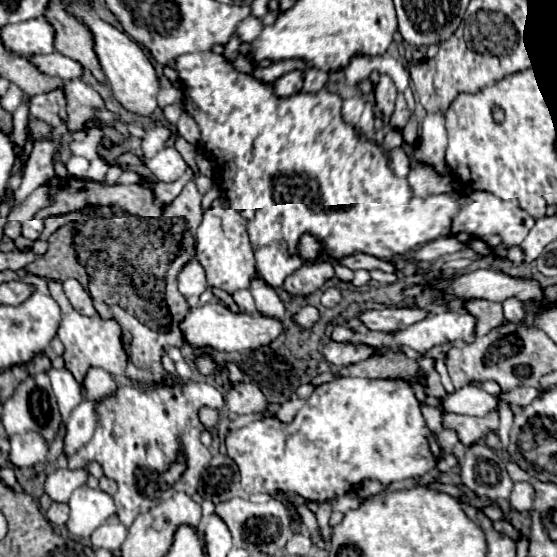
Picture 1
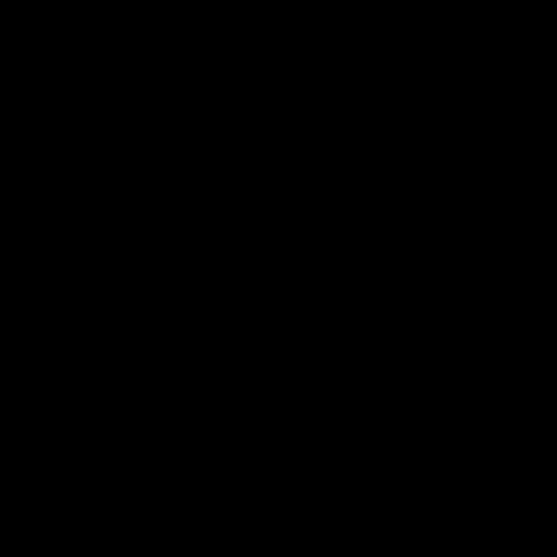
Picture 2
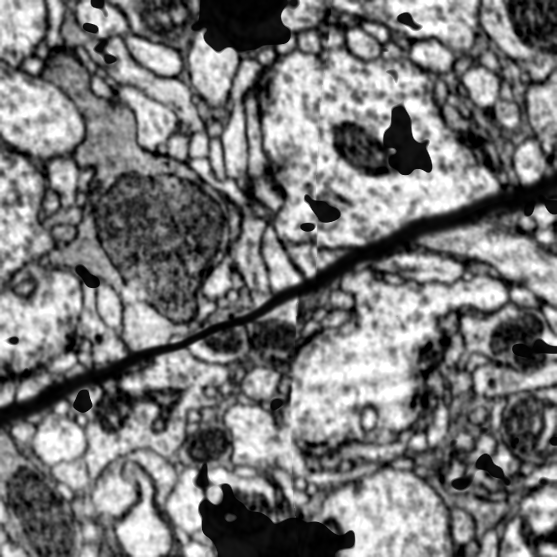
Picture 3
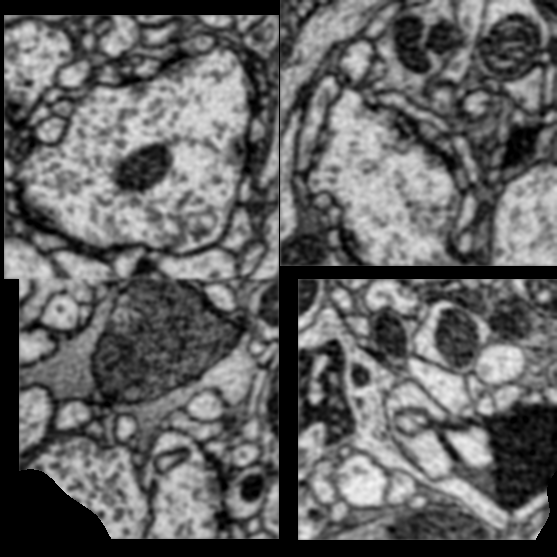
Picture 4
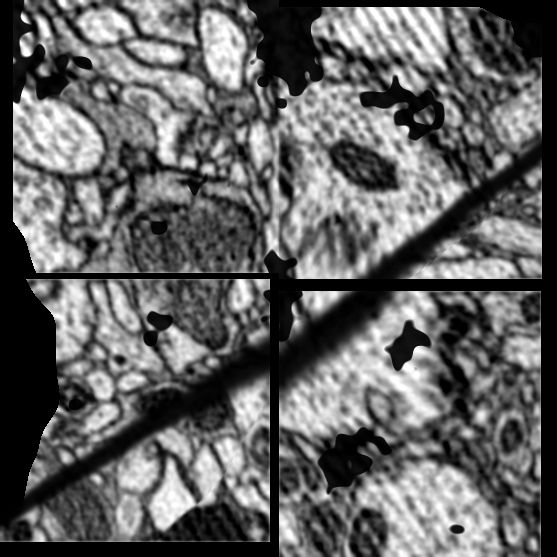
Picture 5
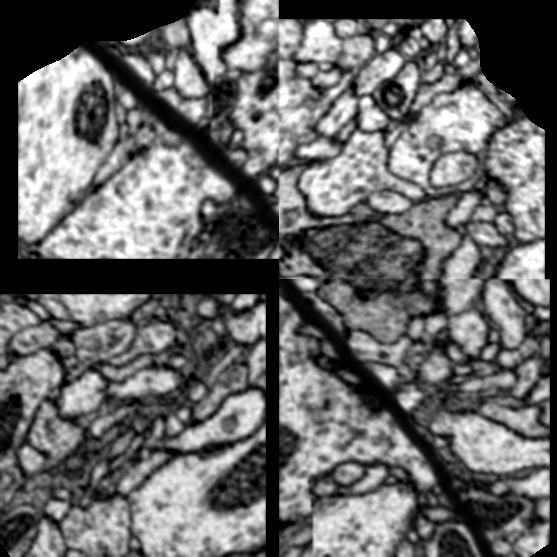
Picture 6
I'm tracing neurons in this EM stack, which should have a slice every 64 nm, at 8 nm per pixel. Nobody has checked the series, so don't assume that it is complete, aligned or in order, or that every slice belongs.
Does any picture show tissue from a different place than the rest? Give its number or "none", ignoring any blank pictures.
none

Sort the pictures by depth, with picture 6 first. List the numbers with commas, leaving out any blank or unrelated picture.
6, 1, 5, 3, 4

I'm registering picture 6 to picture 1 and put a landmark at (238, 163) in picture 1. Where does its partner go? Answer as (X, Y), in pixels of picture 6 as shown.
(350, 390)

